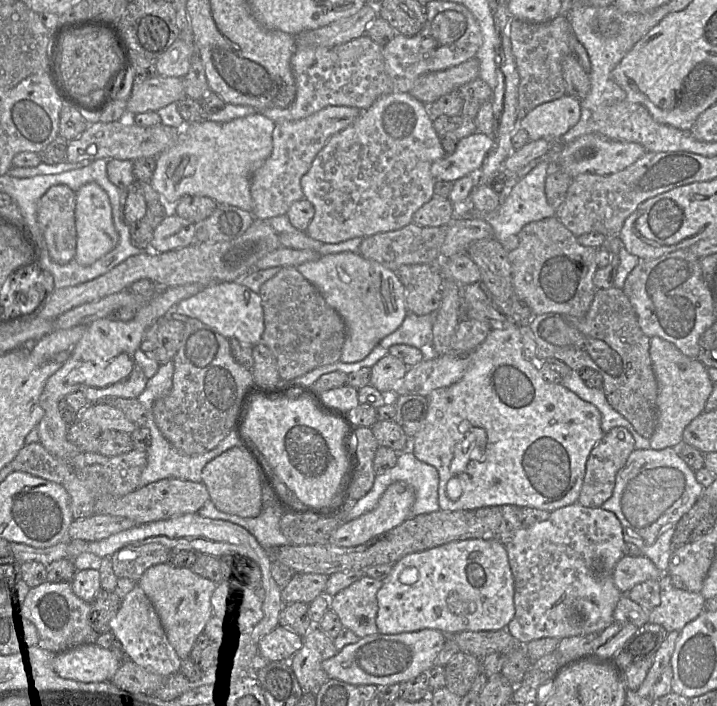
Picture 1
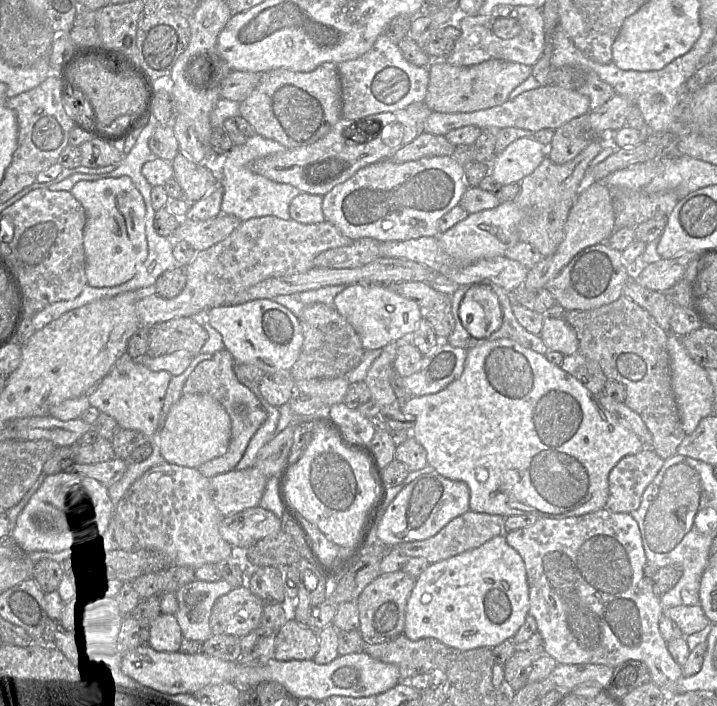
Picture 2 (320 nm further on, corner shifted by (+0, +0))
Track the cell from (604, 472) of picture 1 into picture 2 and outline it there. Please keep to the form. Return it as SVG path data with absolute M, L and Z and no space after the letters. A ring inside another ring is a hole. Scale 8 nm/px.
M650 447L621 458L608 476L609 496L605 508L615 513L636 510L646 487L655 478L664 460Z

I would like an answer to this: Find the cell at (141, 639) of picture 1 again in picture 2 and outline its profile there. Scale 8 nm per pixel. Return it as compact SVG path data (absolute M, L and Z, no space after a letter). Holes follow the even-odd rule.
M160 614L149 627L148 645L156 651L177 652L182 639L175 615Z

